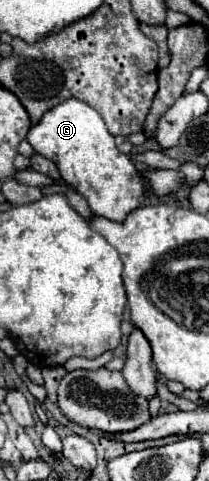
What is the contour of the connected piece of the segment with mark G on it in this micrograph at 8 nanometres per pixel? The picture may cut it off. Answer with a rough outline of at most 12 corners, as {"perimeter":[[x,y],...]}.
{"perimeter":[[66,99],[26,139],[94,215],[146,203],[128,155],[88,103]]}

